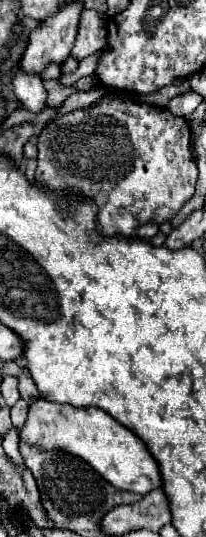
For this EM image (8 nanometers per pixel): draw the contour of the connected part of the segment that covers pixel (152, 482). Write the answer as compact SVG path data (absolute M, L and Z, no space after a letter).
M36 398L30 402L28 420L18 428L18 436L20 444L36 446L42 450L62 450L84 460L118 490L146 494L146 490L162 486L158 464L144 442L96 406L74 408L70 404Z

